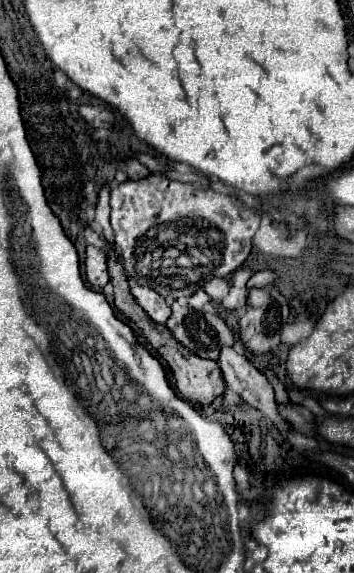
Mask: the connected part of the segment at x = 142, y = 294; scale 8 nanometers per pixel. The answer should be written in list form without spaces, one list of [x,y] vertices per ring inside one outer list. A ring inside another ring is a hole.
[[[133,285],[131,293],[137,299],[137,303],[143,307],[143,311],[149,315],[151,321],[165,323],[165,319],[169,319],[169,305],[157,291],[153,291],[151,287]]]

